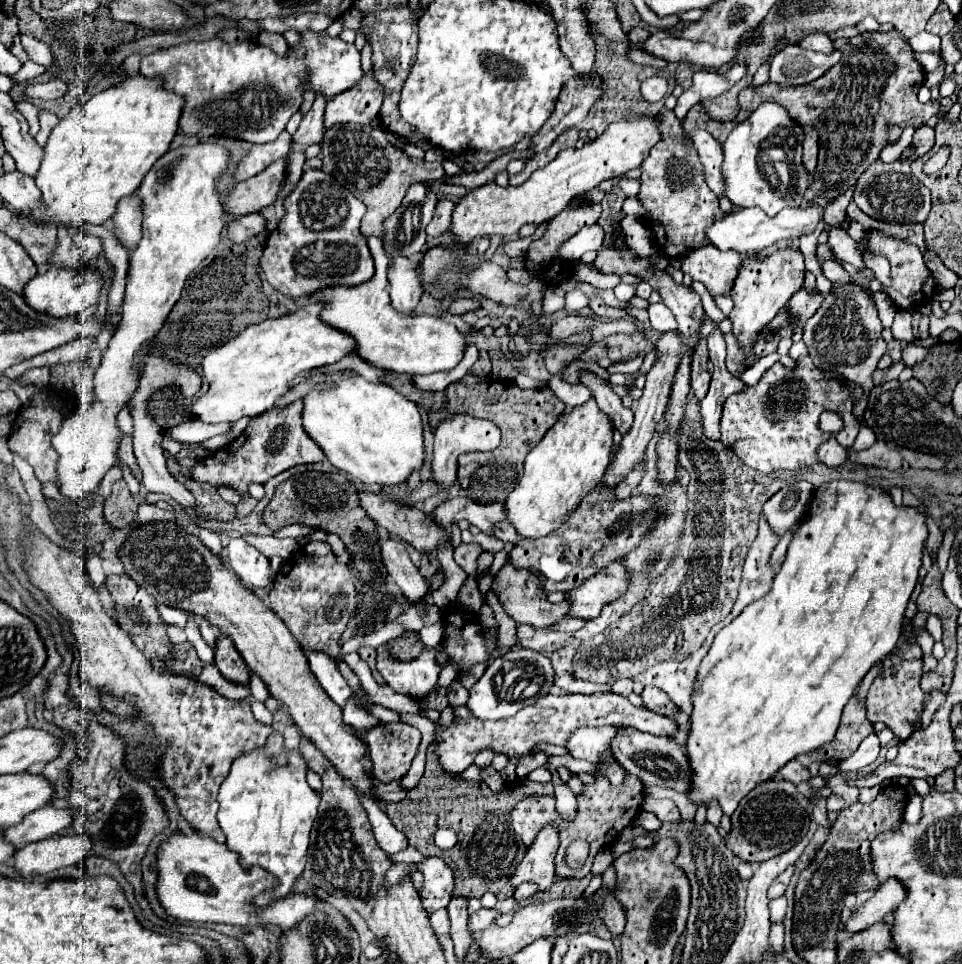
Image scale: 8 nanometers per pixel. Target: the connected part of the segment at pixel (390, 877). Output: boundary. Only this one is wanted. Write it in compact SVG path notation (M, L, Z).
M394 864L390 870L388 870L388 874L386 874L386 884L394 884L394 882L398 882L402 876L406 876L410 872L410 868L408 868L408 864Z

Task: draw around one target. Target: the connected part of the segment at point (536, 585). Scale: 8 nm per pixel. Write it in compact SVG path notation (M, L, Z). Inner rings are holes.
M508 562L496 574L496 578L492 582L492 590L498 594L506 612L518 624L528 624L528 626L538 628L538 630L552 628L560 620L564 620L570 612L570 606L572 606L568 600L560 602L560 604L548 602L548 598L546 598L548 592L544 592L544 588L540 588L540 580L536 580L536 576L532 576L532 572L524 572L524 568L512 568L512 564L508 564Z

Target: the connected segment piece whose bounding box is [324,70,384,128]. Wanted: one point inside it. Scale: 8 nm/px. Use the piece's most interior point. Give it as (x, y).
(359, 105)

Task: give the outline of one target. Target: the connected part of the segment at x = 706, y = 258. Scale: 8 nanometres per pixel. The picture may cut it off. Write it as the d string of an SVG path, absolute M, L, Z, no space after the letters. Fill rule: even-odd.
M702 246L698 250L692 250L682 260L682 272L694 280L700 280L712 298L730 296L732 284L740 270L740 262L740 252L720 252L718 248Z

